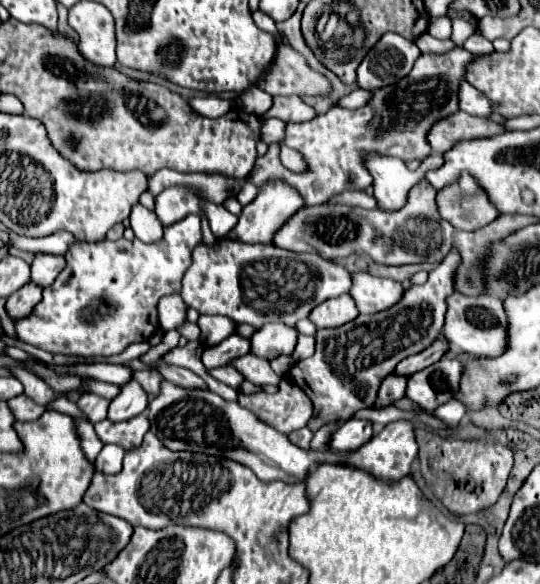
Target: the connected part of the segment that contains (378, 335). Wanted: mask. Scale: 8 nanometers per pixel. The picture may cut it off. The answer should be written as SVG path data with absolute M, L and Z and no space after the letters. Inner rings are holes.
M449 252L443 262L429 272L429 280L423 286L407 288L395 306L369 316L361 314L339 328L317 330L313 356L295 362L289 370L291 382L313 402L313 416L307 422L311 432L329 423L345 422L357 410L369 408L377 398L383 378L389 376L403 358L425 350L437 340L445 320L445 298L453 292L453 266L457 266L457 254Z

